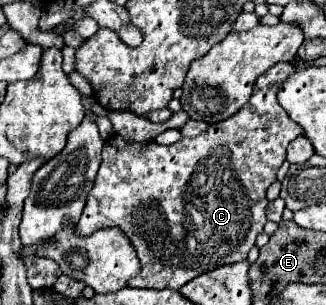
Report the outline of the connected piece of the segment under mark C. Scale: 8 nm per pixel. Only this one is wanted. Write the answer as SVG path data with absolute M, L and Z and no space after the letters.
M280 63L268 69L256 85L254 93L236 115L210 125L204 133L192 139L180 139L174 145L158 145L154 141L132 143L122 137L110 137L102 149L102 165L94 179L94 187L86 199L86 207L78 221L78 233L90 235L100 227L120 227L132 241L140 259L140 275L132 277L128 287L142 289L180 289L194 277L212 271L220 265L244 261L256 245L256 235L266 223L266 189L276 181L276 171L284 163L286 145L302 135L302 129L280 109L276 89L280 81L294 73L290 63Z

